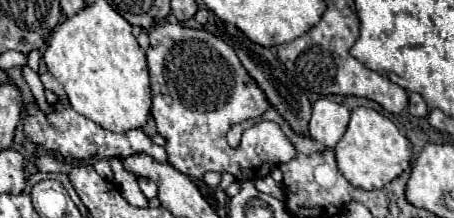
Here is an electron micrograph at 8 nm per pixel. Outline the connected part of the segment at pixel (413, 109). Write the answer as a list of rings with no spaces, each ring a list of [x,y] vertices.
[[[409,94],[409,112],[417,118],[427,118],[429,110],[427,110],[425,100],[419,94]]]

